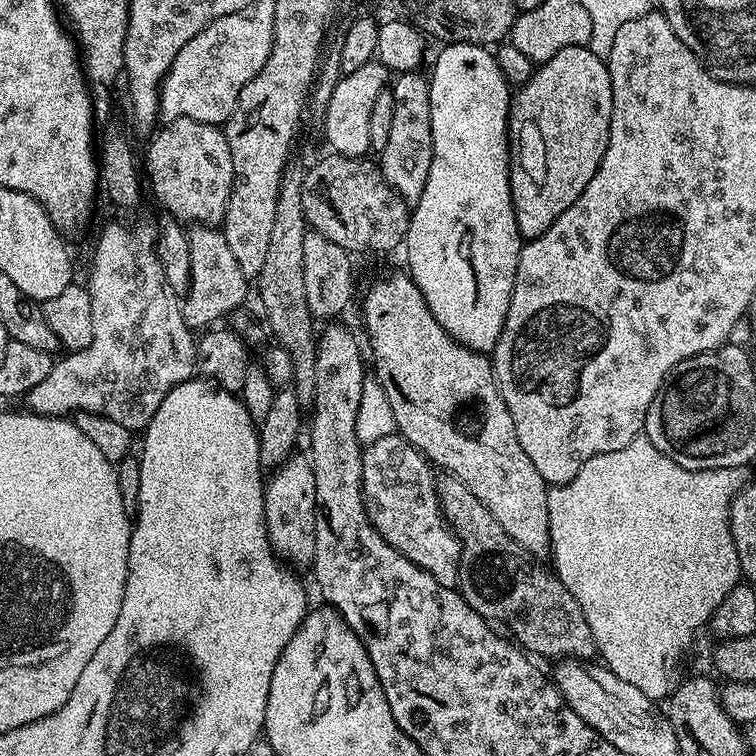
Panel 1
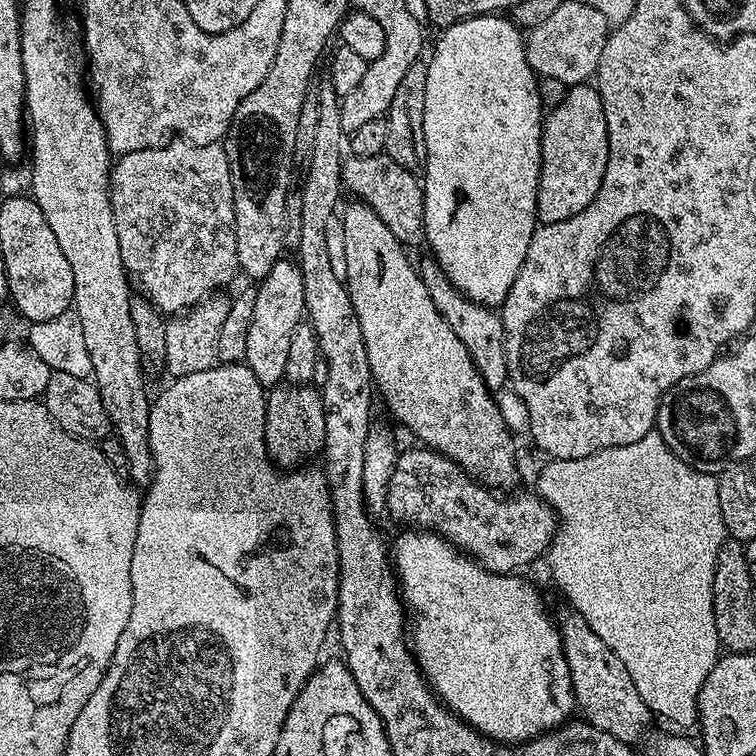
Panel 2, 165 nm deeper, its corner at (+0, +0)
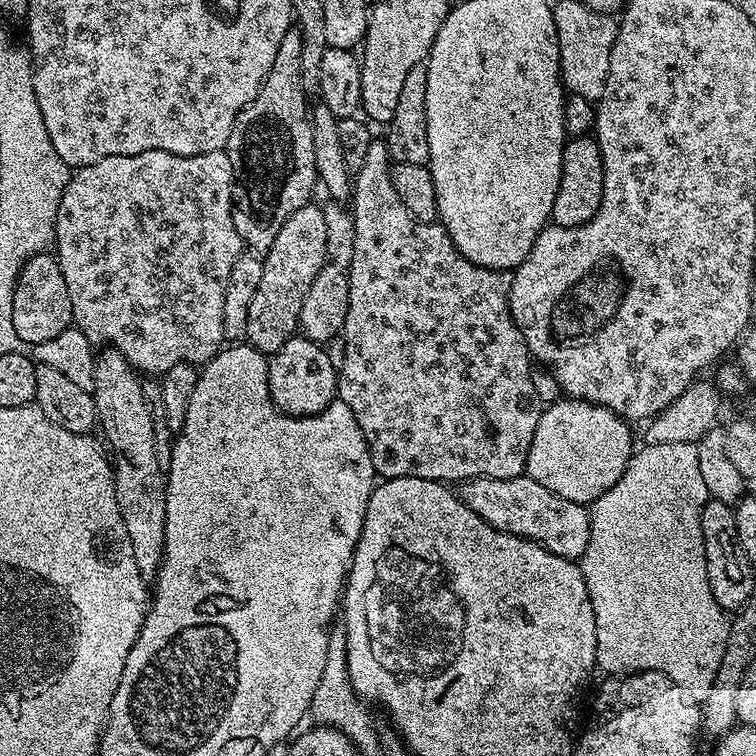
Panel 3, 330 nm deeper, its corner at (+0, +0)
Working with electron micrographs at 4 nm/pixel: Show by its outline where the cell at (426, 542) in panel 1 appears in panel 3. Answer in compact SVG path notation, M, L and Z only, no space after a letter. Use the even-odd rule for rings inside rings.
M526 474L518 478L483 476L466 480L459 485L458 495L466 506L470 506L470 510L474 510L474 514L478 514L478 518L490 526L518 538L532 540L550 550L550 554L579 561L590 542L589 509L578 502L558 498L558 494L550 494L546 486L534 482L534 478Z

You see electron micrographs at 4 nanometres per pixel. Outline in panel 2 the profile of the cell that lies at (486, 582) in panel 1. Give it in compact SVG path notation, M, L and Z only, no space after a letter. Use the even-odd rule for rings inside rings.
M565 610L558 616L558 627L562 650L566 654L566 666L570 666L570 682L579 715L587 723L624 744L635 745L636 739L649 731L647 728L654 723L654 717L646 702L642 702L642 694L638 694L626 666L622 666L618 654L614 654L614 650L610 650L610 646L606 646L606 642L602 642L594 630L590 630L590 622L586 622L582 614Z

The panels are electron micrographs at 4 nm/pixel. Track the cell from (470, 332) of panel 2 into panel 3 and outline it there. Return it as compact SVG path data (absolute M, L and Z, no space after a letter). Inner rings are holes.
M374 138L370 150L362 161L362 166L354 173L350 211L354 218L354 258L347 266L348 274L348 309L342 333L344 340L344 357L338 360L336 390L338 399L350 406L354 418L368 443L372 465L377 477L393 480L394 478L426 478L441 482L463 482L489 476L490 478L518 478L525 475L526 458L530 442L534 442L534 430L538 430L542 403L536 393L536 384L532 381L534 361L514 322L508 305L508 291L512 277L499 268L487 268L470 262L454 246L450 234L443 224L423 224L406 210L406 202L394 190L388 145L383 139Z

